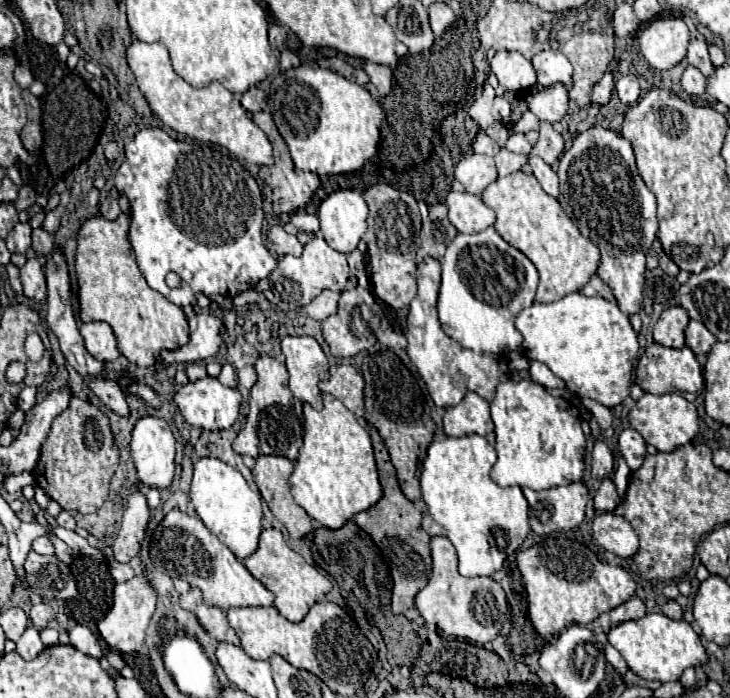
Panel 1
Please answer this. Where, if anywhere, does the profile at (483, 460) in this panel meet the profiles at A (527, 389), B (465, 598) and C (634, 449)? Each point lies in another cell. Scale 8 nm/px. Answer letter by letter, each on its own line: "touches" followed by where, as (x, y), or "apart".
A: touches (493, 479)
B: touches (457, 562)
C: apart

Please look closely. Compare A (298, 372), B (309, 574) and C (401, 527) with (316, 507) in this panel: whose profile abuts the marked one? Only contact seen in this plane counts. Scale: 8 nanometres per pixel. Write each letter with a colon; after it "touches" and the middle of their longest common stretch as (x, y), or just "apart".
A: touches (313, 407)
B: apart
C: touches (377, 476)

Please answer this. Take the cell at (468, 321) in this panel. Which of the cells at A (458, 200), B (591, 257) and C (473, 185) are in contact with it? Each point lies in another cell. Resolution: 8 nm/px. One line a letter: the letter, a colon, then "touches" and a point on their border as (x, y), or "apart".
A: touches (475, 233)
B: touches (522, 253)
C: apart

